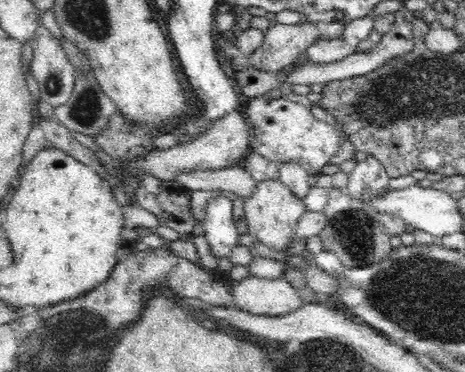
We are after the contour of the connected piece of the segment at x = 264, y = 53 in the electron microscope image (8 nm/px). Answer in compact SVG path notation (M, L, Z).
M311 21L288 25L276 23L266 30L261 46L255 52L248 55L248 57L251 64L255 65L257 69L277 72L288 69L301 61L304 58L306 48L313 44L313 41L316 41L318 38L334 39L335 37L342 37L342 31L336 24L331 25L325 22L311 23Z

